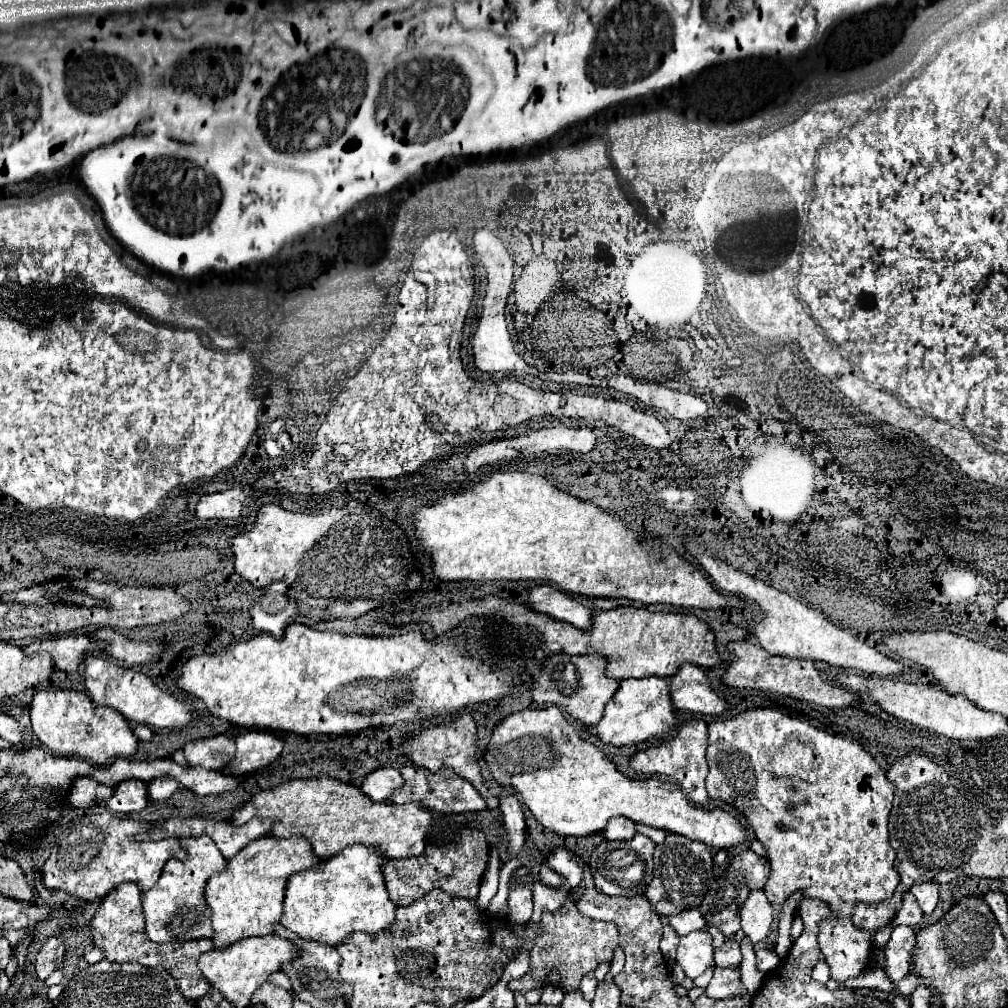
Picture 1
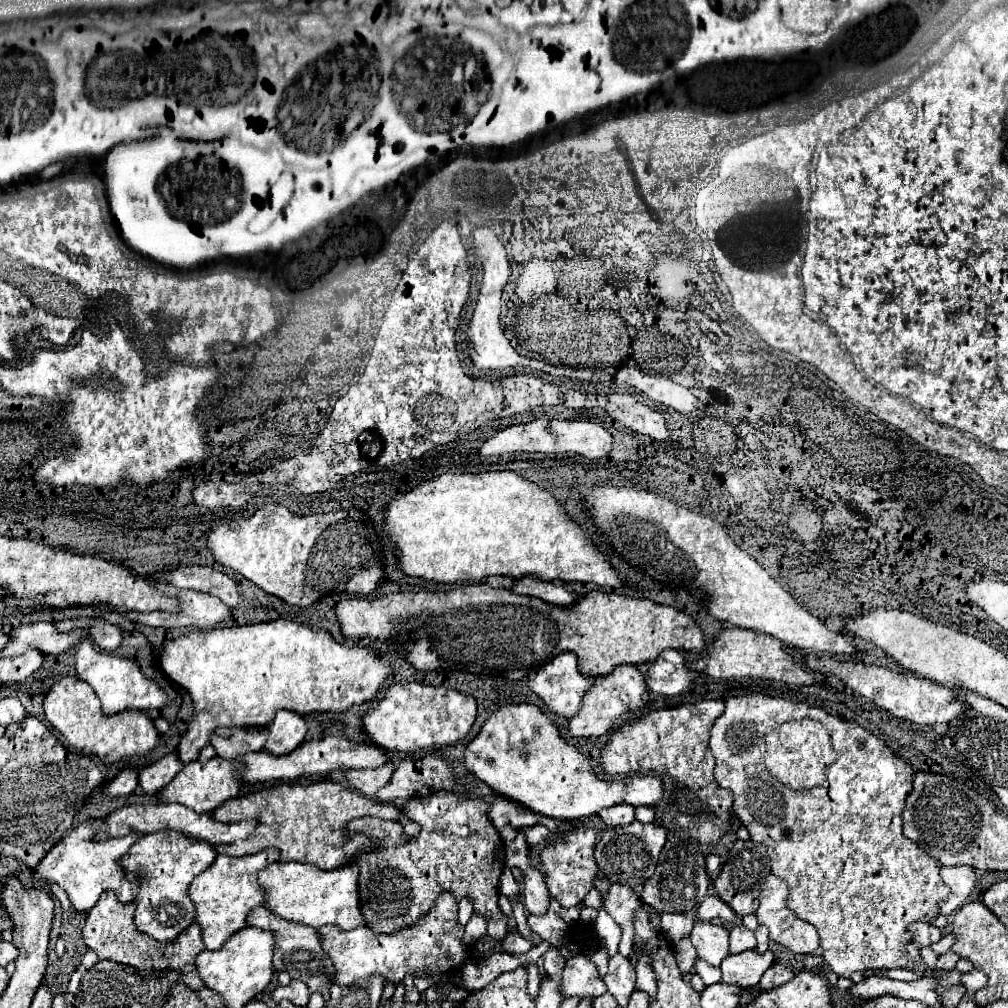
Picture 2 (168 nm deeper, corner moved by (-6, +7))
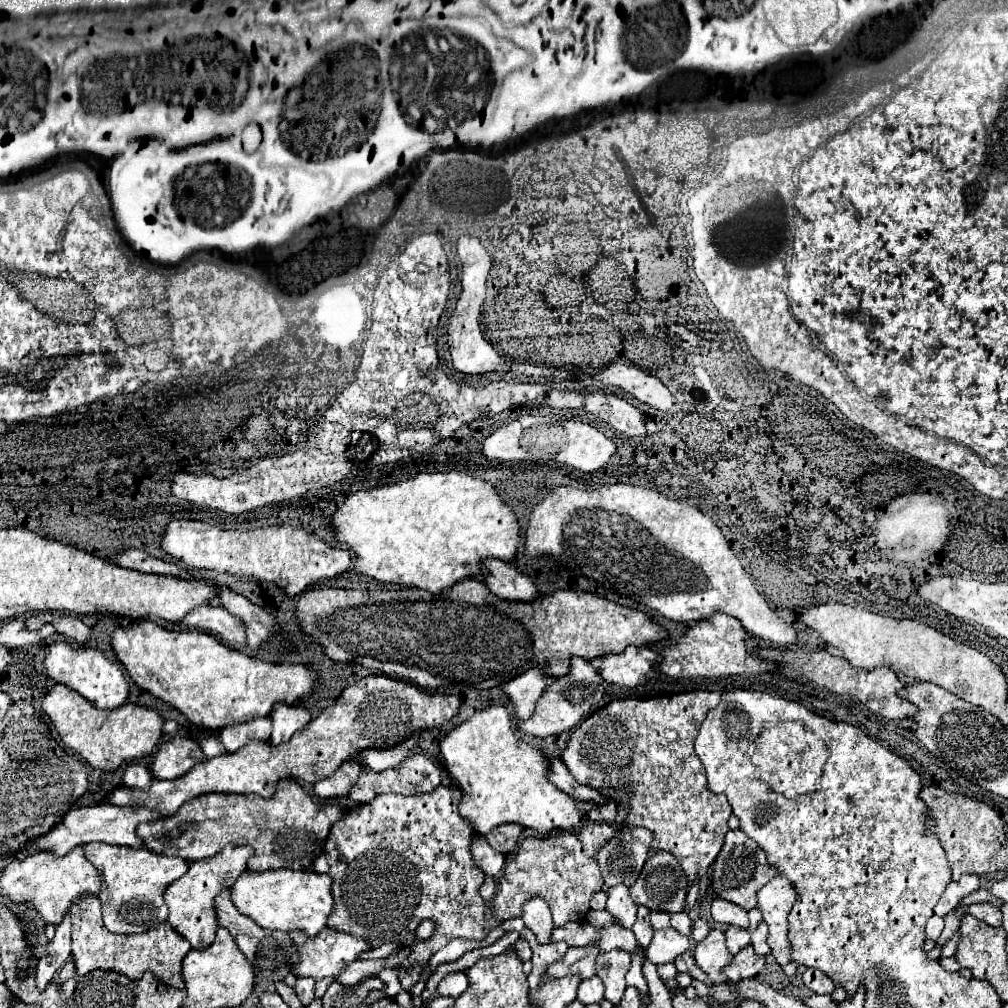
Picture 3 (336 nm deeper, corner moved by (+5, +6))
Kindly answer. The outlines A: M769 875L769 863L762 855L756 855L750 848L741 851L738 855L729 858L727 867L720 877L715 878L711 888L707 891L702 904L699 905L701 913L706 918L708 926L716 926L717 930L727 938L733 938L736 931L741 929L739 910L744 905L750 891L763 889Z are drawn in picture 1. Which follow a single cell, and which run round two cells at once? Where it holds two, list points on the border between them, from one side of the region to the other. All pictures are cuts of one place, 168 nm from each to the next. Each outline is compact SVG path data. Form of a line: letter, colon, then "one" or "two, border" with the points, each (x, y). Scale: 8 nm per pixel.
A: one

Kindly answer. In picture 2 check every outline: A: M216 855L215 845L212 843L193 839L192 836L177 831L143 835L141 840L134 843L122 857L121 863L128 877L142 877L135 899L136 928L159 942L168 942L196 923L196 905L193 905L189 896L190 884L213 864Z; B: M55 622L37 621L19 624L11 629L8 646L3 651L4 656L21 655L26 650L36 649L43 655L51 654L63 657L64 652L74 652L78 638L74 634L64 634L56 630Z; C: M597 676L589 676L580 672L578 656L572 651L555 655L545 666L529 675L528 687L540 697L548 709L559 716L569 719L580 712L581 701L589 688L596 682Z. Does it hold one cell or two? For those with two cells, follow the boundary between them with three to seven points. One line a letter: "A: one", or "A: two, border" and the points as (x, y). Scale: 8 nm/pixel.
A: one
B: one
C: one

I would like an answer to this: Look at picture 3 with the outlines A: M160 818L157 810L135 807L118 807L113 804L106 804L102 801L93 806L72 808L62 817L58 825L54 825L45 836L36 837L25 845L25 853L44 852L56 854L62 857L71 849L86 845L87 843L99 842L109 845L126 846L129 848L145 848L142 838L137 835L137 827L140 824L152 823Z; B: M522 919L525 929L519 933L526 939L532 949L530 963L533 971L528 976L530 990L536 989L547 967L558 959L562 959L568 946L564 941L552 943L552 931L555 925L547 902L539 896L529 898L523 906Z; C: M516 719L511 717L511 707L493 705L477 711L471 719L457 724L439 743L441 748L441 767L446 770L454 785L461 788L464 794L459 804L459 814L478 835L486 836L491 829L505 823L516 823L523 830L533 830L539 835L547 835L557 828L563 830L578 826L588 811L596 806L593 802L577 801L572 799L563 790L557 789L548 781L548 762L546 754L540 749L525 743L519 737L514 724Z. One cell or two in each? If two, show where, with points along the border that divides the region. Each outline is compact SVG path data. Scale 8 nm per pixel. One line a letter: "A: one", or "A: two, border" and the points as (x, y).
A: one
B: two, border (527, 926), (540, 944), (551, 942)
C: one

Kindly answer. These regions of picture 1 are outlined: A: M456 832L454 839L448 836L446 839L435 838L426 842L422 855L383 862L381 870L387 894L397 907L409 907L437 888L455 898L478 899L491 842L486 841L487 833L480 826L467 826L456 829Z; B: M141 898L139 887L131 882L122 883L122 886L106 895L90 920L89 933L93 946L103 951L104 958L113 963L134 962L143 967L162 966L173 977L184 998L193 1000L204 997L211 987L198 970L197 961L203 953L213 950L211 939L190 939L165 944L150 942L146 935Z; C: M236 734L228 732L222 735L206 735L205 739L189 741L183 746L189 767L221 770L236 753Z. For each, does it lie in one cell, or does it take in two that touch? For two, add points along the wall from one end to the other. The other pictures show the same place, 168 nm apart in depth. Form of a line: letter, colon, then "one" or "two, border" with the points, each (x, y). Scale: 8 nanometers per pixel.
A: one
B: one
C: one

